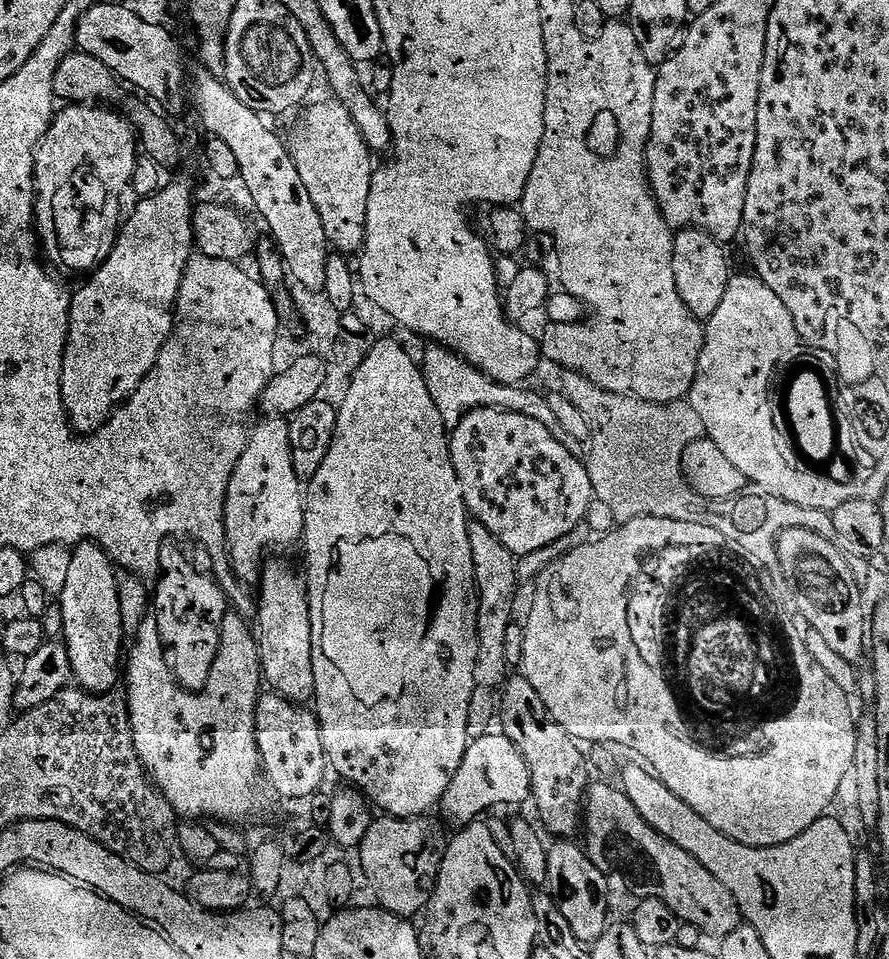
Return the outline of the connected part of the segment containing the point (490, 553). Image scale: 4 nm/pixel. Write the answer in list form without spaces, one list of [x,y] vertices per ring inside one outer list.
[[[479,526],[468,529],[470,550],[476,571],[478,617],[476,634],[476,683],[479,687],[499,689],[508,672],[508,627],[512,624],[512,611],[516,608],[516,564],[513,556],[490,530]]]

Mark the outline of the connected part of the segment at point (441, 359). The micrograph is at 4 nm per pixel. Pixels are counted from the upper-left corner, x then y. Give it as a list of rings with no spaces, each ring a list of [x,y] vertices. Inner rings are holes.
[[[429,346],[422,371],[426,390],[430,390],[430,398],[434,398],[434,406],[438,406],[438,414],[442,414],[448,426],[459,424],[462,417],[469,416],[479,408],[503,408],[505,412],[519,412],[525,403],[523,387],[491,380],[486,373],[478,371],[463,356],[448,348]]]

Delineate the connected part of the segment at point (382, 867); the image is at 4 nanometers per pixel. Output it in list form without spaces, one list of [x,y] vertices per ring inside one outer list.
[[[387,814],[381,815],[373,819],[369,832],[358,847],[364,876],[368,879],[373,894],[380,899],[377,900],[379,907],[386,912],[393,912],[396,916],[412,918],[415,917],[415,912],[423,913],[428,907],[432,889],[436,887],[436,875],[444,861],[444,851],[448,848],[449,837],[444,836],[446,828],[439,819],[428,819],[432,818],[397,818]]]

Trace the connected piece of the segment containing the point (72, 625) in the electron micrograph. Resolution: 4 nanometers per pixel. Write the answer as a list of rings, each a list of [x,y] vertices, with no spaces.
[[[95,542],[77,544],[71,549],[71,554],[70,571],[66,573],[66,586],[58,597],[60,620],[64,623],[62,643],[70,654],[70,666],[75,683],[85,692],[108,694],[115,689],[112,688],[115,684],[121,683],[122,652],[120,656],[120,647],[126,644],[122,626],[122,610],[120,609],[118,574],[107,552]]]

